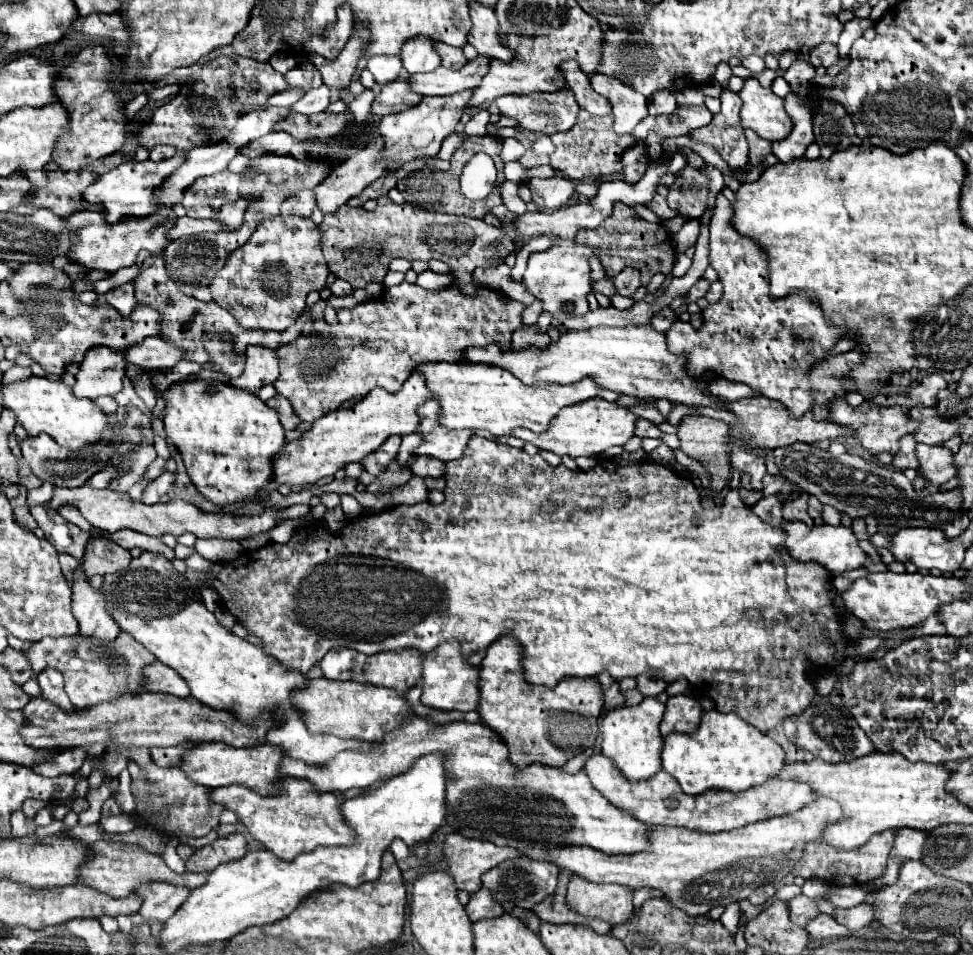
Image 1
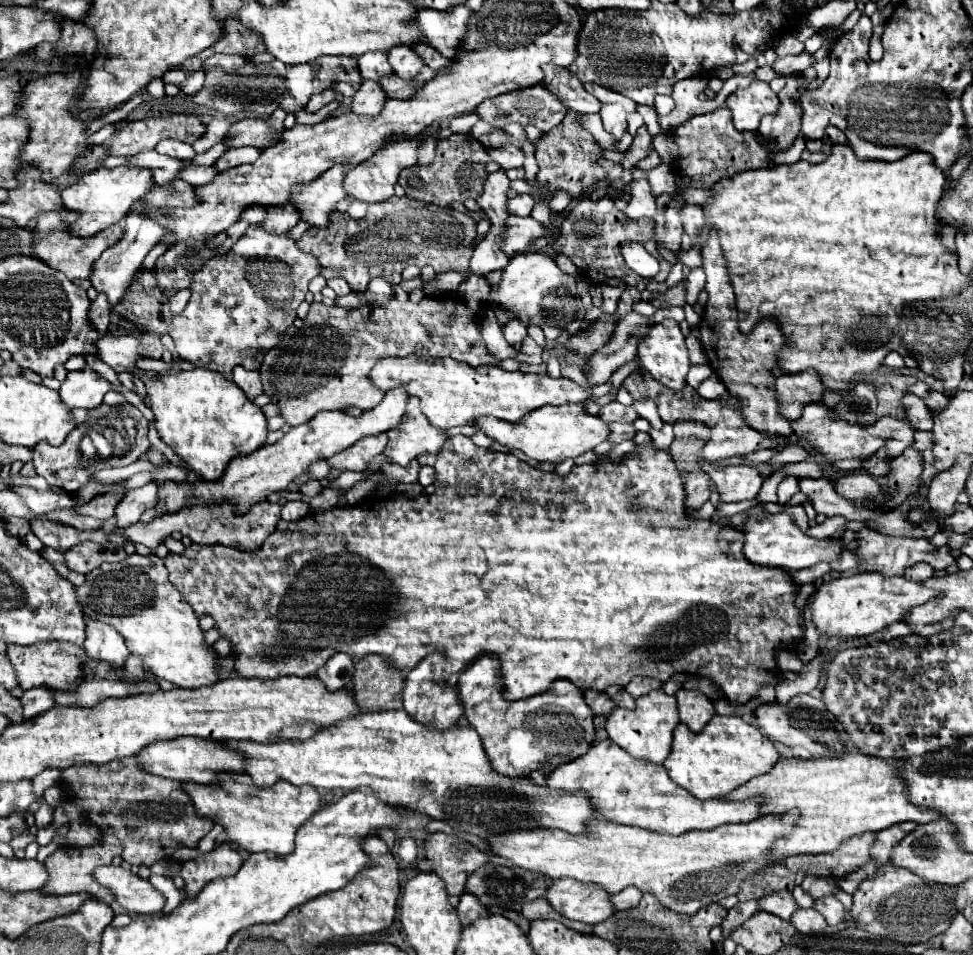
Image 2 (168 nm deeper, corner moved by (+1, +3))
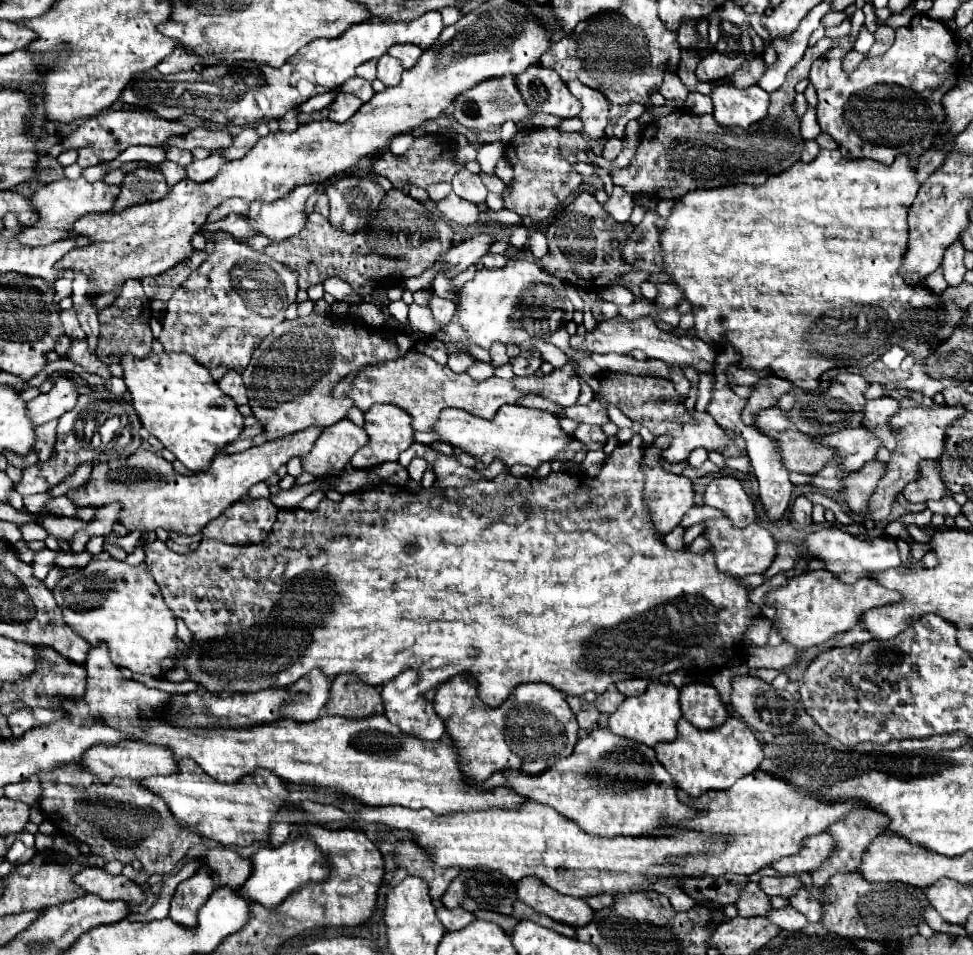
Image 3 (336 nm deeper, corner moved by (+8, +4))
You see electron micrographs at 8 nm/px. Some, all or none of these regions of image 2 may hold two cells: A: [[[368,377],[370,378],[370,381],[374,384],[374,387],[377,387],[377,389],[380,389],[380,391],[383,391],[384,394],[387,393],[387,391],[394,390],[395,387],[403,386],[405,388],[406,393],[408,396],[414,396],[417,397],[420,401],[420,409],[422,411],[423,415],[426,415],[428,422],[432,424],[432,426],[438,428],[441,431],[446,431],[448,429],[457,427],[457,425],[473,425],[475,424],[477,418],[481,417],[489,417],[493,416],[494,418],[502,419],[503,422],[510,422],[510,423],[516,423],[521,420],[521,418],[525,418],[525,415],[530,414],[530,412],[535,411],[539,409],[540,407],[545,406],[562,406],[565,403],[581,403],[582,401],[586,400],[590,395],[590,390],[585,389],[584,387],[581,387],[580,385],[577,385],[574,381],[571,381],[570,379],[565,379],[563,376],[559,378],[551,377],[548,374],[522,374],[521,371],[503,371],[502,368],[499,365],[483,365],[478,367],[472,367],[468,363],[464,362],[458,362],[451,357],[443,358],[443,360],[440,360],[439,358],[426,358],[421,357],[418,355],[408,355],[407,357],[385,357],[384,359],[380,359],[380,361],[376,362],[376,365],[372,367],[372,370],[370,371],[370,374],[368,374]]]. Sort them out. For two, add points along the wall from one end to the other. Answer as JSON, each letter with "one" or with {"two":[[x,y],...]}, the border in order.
{"A":"one"}

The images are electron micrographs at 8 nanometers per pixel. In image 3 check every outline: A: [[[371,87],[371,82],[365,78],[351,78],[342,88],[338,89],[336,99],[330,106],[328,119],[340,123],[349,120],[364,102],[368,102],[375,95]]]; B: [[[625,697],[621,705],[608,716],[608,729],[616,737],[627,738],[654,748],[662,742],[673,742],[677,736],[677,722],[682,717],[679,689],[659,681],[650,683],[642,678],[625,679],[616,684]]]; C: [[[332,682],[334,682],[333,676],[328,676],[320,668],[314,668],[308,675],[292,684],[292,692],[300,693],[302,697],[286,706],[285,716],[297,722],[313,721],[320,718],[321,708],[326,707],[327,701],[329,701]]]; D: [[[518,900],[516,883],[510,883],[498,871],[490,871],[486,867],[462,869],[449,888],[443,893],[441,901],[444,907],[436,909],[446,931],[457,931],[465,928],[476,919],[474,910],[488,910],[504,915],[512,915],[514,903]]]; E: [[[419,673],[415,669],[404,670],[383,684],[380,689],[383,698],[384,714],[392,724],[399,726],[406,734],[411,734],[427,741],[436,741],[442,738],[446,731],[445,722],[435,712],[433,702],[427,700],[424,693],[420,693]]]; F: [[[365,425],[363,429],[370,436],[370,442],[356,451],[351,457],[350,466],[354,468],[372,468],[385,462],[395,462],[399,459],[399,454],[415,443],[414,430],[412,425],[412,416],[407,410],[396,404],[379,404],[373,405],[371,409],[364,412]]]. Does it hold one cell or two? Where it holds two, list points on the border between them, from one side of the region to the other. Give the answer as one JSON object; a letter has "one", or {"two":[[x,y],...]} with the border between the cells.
{"A":{"two":[[337,92],[353,93],[363,103]]},"B":{"two":[[650,683],[640,694],[626,697]]},"C":"one","D":{"two":[[444,907],[462,906],[472,913]]},"E":"one","F":"one"}

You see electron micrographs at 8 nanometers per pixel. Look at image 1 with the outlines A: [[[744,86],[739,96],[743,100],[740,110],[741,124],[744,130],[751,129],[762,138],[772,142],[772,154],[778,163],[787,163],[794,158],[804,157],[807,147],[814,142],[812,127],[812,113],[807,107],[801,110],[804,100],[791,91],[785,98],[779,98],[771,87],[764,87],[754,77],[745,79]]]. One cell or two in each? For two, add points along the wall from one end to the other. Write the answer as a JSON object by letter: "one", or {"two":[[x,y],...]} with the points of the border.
{"A":{"two":[[784,98],[784,110],[791,118],[793,123],[792,129],[785,137],[772,143]]}}

